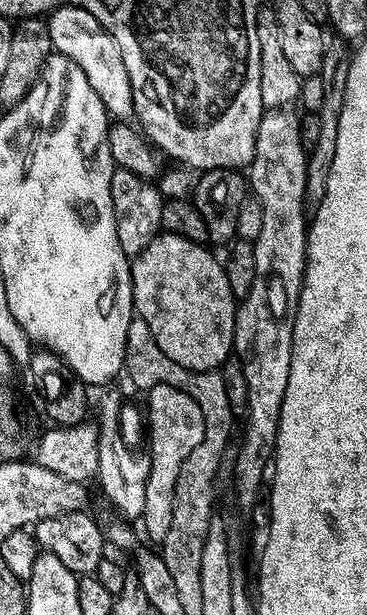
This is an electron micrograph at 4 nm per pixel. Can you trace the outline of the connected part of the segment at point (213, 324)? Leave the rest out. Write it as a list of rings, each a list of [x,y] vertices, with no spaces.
[[[160,232],[156,234],[154,240],[144,248],[139,254],[134,255],[131,262],[131,291],[133,292],[134,313],[145,320],[145,324],[149,328],[149,332],[153,332],[153,340],[157,340],[157,348],[161,348],[161,352],[165,352],[165,356],[169,356],[169,360],[173,360],[177,364],[181,364],[186,370],[194,370],[202,372],[204,370],[218,371],[226,358],[232,357],[233,347],[235,344],[235,312],[237,309],[237,300],[233,296],[233,292],[229,288],[229,280],[227,279],[227,271],[224,263],[219,262],[213,255],[207,251],[206,245],[198,242],[190,242],[176,234],[168,234]]]

